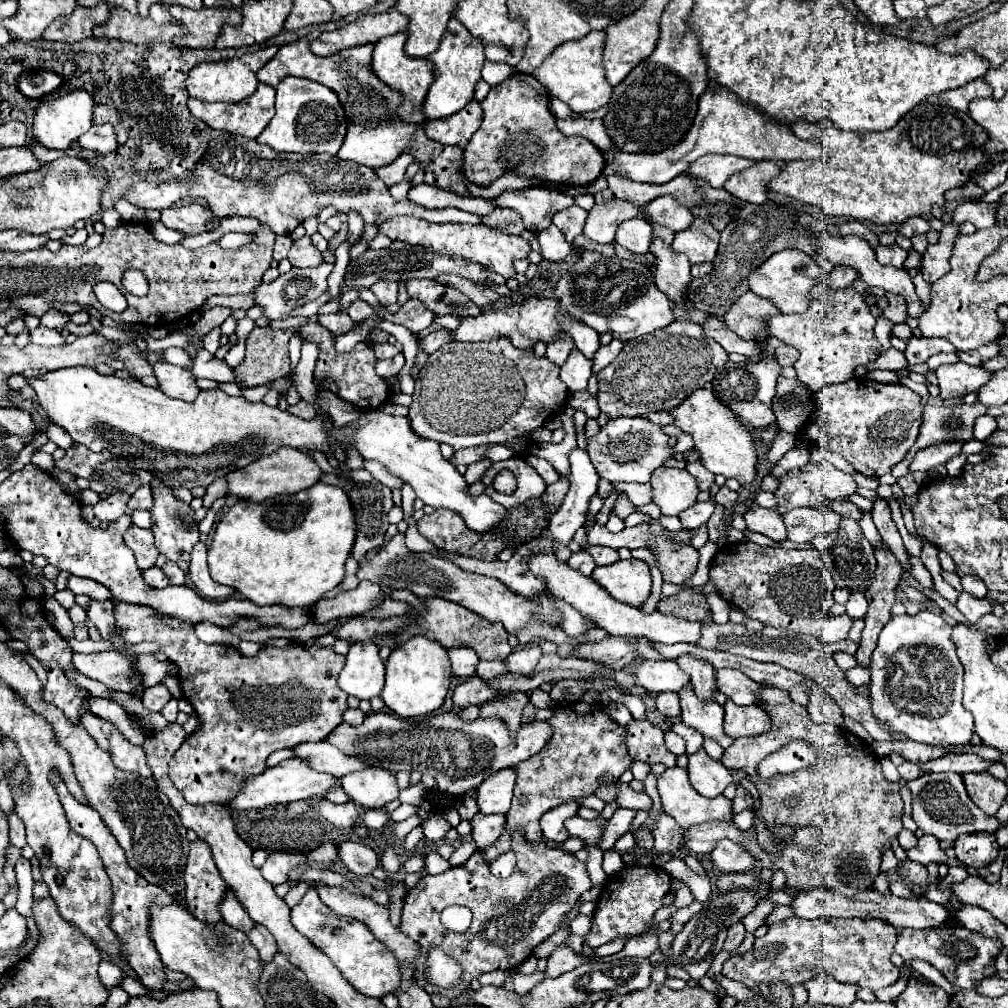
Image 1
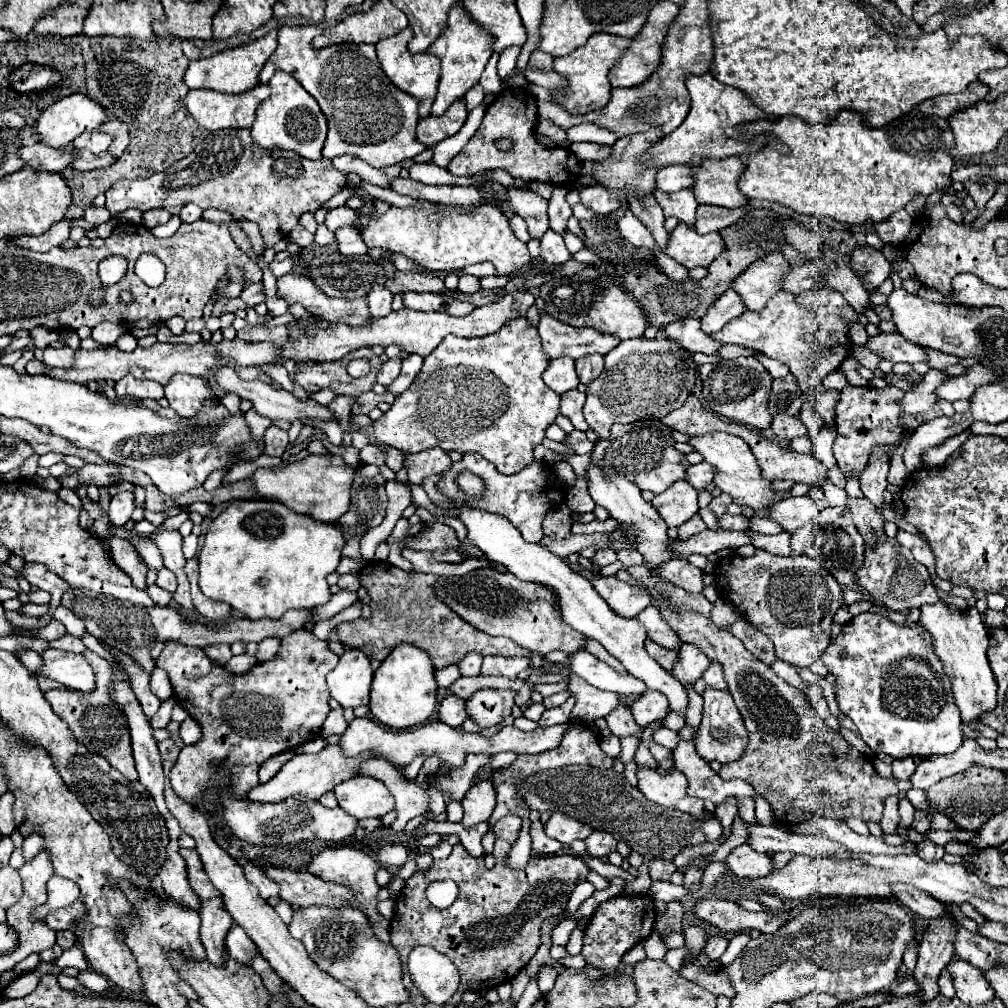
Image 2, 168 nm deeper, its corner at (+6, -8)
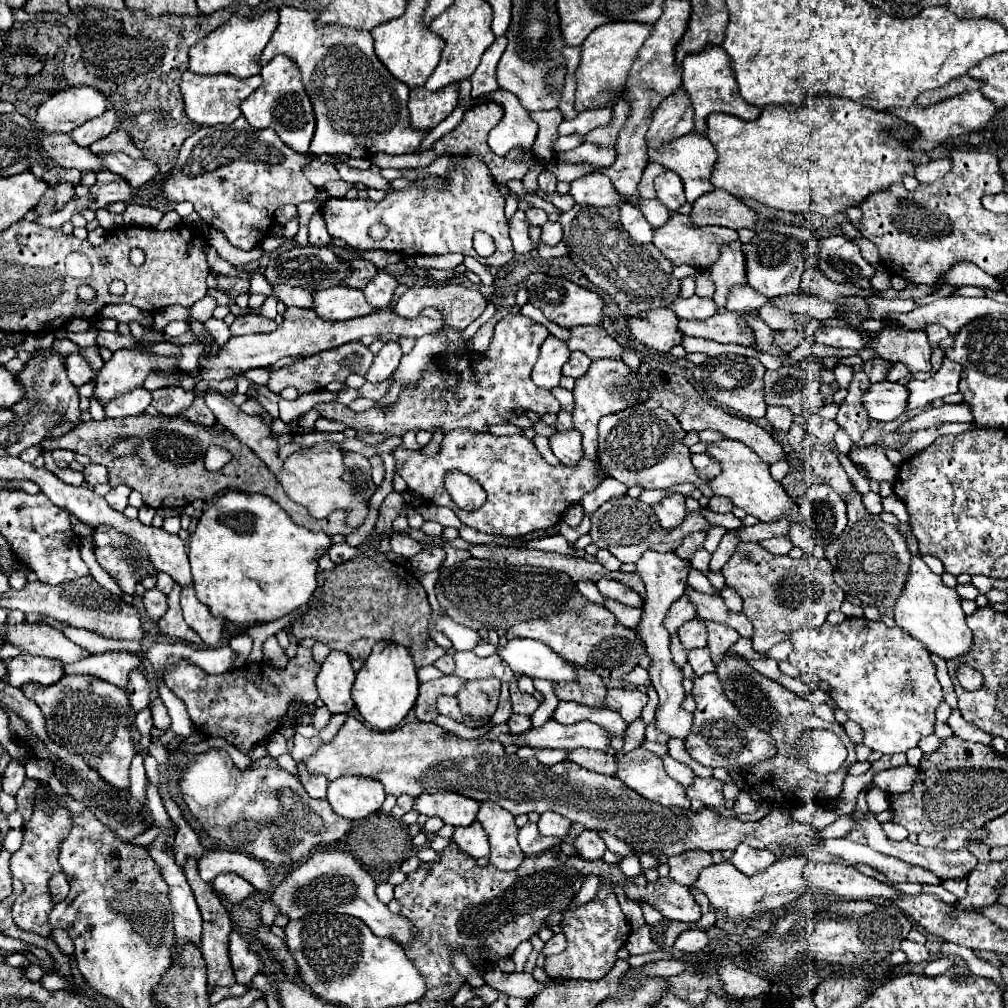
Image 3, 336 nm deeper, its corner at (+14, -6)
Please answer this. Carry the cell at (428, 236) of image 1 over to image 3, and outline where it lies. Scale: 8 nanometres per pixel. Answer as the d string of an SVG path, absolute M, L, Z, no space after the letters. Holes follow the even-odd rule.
M466 156L460 158L460 164L450 170L448 176L450 186L444 190L436 188L404 188L398 192L386 194L382 202L362 200L362 198L330 198L322 206L322 214L328 224L328 232L332 238L342 238L348 246L356 250L388 250L400 252L406 256L418 254L450 254L460 252L464 256L476 258L480 264L502 268L514 260L514 248L508 236L508 218L504 214L504 198L496 190L492 182L492 174L488 166L476 158ZM372 224L384 224L388 228L388 236L382 240L374 240L368 230ZM476 232L484 232L492 236L496 244L496 252L488 258L476 254L472 246L472 238Z

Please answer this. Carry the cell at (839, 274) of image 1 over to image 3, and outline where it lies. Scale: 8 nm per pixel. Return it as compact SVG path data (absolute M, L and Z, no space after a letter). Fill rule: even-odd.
M770 230L756 234L748 244L744 244L744 256L748 260L748 264L746 264L748 284L756 292L764 294L766 298L778 298L782 294L788 294L788 292L794 292L800 288L806 264L798 252L796 242L786 238L784 234L770 232ZM756 274L760 274L760 278L756 278Z

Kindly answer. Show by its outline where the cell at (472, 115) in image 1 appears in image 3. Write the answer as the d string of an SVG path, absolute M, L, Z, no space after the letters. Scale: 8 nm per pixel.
M458 84L446 86L444 90L438 90L438 92L428 92L426 88L410 90L408 108L410 108L412 128L416 128L416 130L432 130L434 126L438 126L456 108L456 104L458 104Z

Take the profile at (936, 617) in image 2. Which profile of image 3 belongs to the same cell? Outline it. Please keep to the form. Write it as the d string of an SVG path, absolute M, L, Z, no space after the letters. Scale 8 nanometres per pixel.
M912 556L912 572L906 578L904 594L896 600L894 620L906 634L912 634L918 642L922 642L924 650L936 654L944 660L952 660L958 656L966 656L972 650L972 632L966 626L966 616L960 608L962 598L956 590L942 584L940 576L934 574L922 558Z

